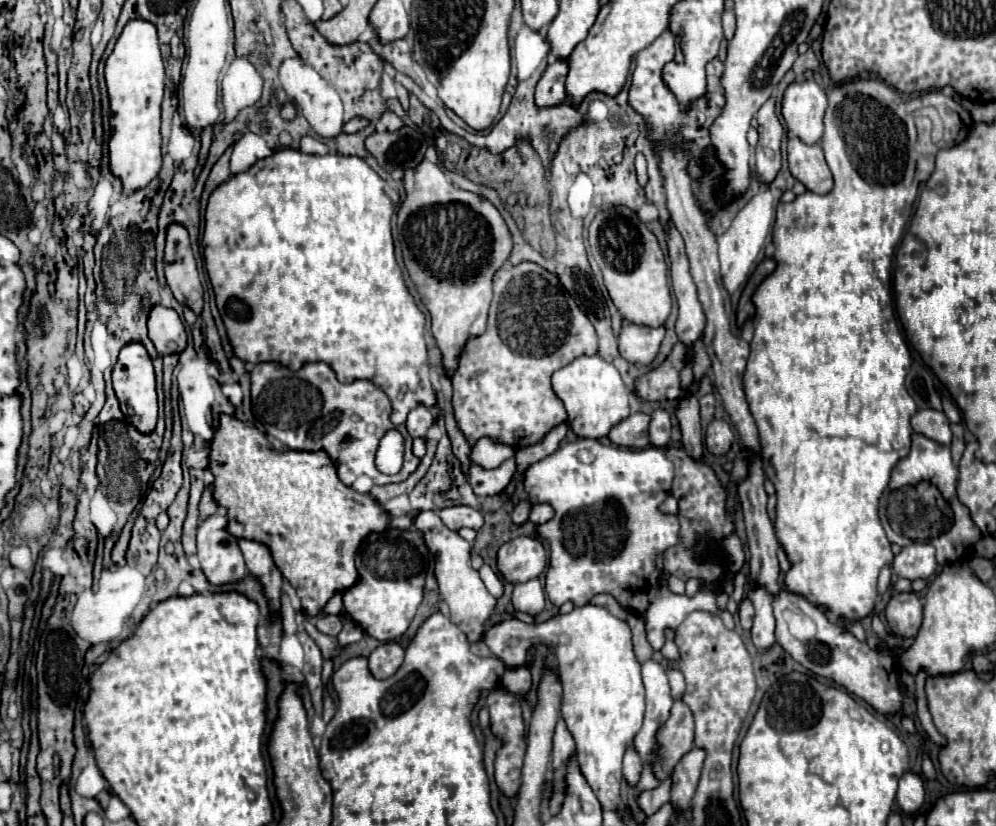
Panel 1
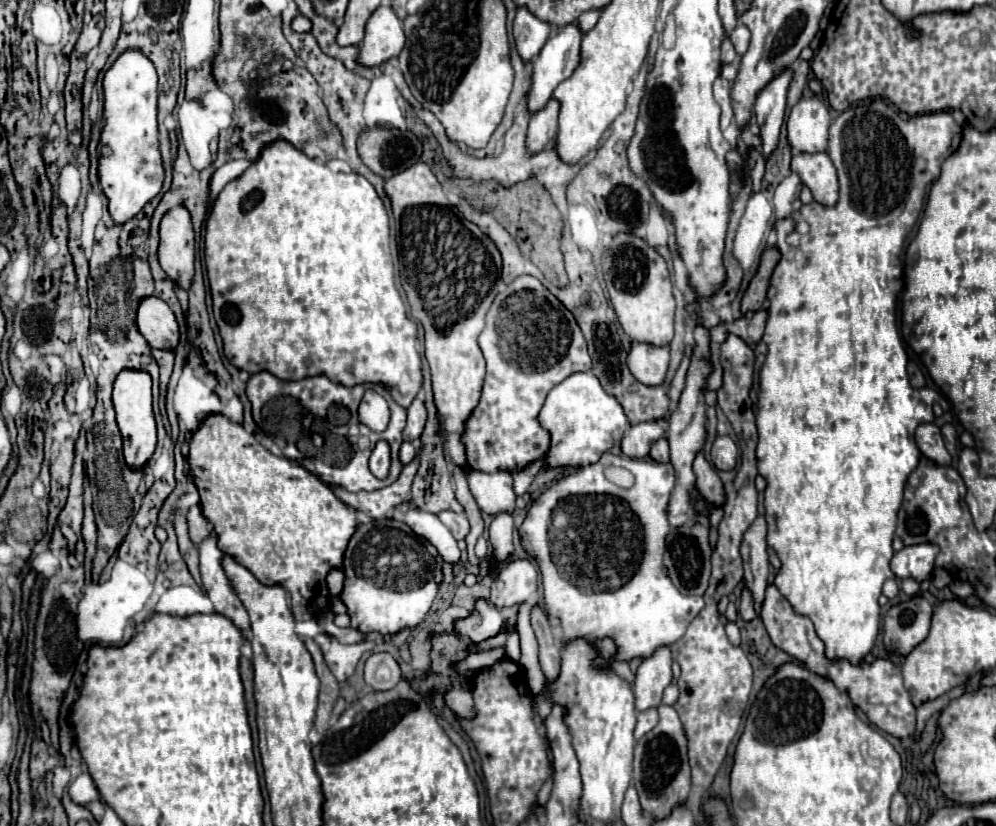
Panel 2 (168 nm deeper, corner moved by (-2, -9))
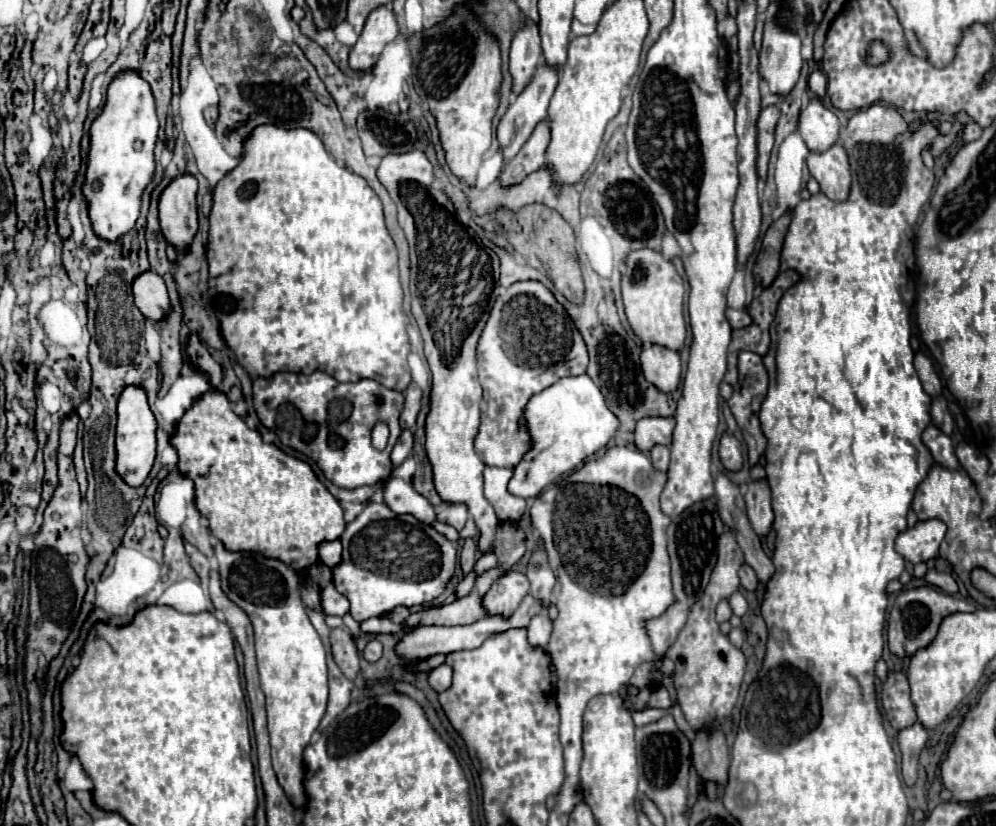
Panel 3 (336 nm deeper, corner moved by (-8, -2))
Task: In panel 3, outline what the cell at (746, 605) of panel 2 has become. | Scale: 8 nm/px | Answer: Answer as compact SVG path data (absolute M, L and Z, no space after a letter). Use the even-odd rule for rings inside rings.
M742 564L740 566L740 570L738 570L738 576L740 576L740 582L742 582L742 586L746 588L746 590L756 590L756 584L758 584L758 576L756 576L756 572L752 570L752 566L748 566L748 564Z

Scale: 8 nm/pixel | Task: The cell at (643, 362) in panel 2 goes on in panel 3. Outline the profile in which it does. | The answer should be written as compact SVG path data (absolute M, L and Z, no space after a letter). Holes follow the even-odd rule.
M646 344L640 356L644 378L660 392L674 392L680 384L680 354L664 346Z

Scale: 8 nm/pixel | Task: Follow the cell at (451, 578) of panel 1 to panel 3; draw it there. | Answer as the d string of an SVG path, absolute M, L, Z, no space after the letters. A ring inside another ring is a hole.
M390 476L386 480L384 488L382 488L382 498L384 498L386 506L394 514L412 514L416 520L432 524L448 540L452 540L452 542L458 540L458 532L452 526L448 526L448 524L440 524L436 520L436 516L434 516L432 504L422 494L418 494L416 490L412 490L412 486L408 482L404 482L402 478Z

